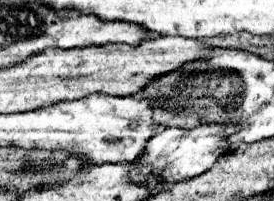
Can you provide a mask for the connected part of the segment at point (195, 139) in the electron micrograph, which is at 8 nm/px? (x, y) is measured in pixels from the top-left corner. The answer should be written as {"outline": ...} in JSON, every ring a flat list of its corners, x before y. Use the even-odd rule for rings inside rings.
{"outline":[[204,123,194,129,178,129,178,127,166,127,164,131,156,133,142,157,134,161,132,165,138,167,140,171,144,167,154,167,162,171,162,179,166,183,176,183,182,179,192,179,208,171,222,155,230,153,232,147,228,143,228,137,234,135,238,129,234,125,218,125,218,123]]}

